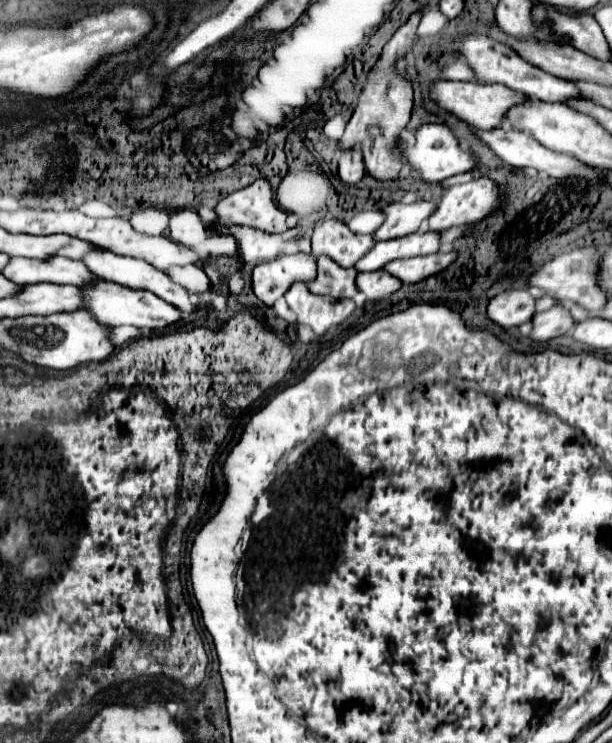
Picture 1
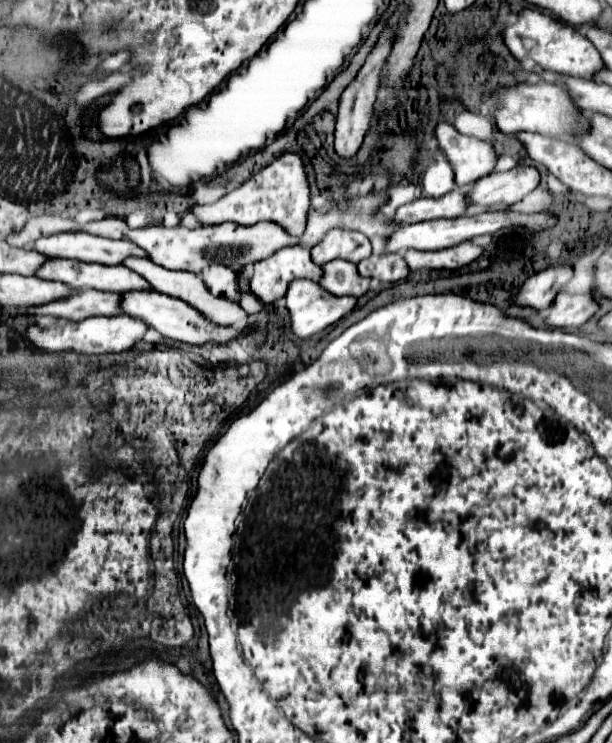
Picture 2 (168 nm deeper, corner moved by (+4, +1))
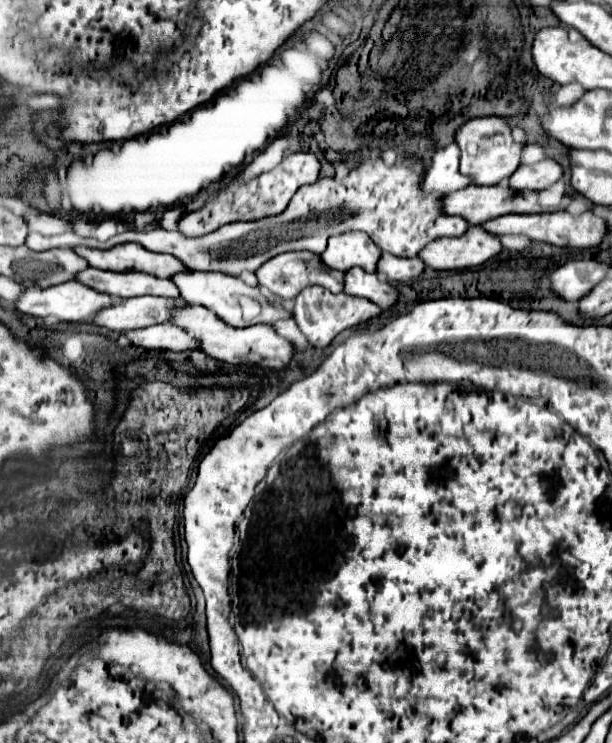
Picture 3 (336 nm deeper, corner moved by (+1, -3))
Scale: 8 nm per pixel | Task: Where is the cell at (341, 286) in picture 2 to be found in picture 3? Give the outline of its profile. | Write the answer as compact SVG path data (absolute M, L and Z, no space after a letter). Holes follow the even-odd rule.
M351 268L345 272L343 292L351 296L363 296L383 310L391 308L399 296L397 290L393 290L385 280L379 280L377 274L369 274L363 268Z

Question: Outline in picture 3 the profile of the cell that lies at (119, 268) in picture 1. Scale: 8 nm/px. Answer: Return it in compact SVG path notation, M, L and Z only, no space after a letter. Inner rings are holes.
M177 272L171 276L171 282L179 288L179 294L189 304L199 304L215 312L225 324L235 328L245 328L253 324L273 324L281 318L289 318L287 310L271 306L259 292L259 288L251 288L243 284L235 276L223 276L221 272Z

